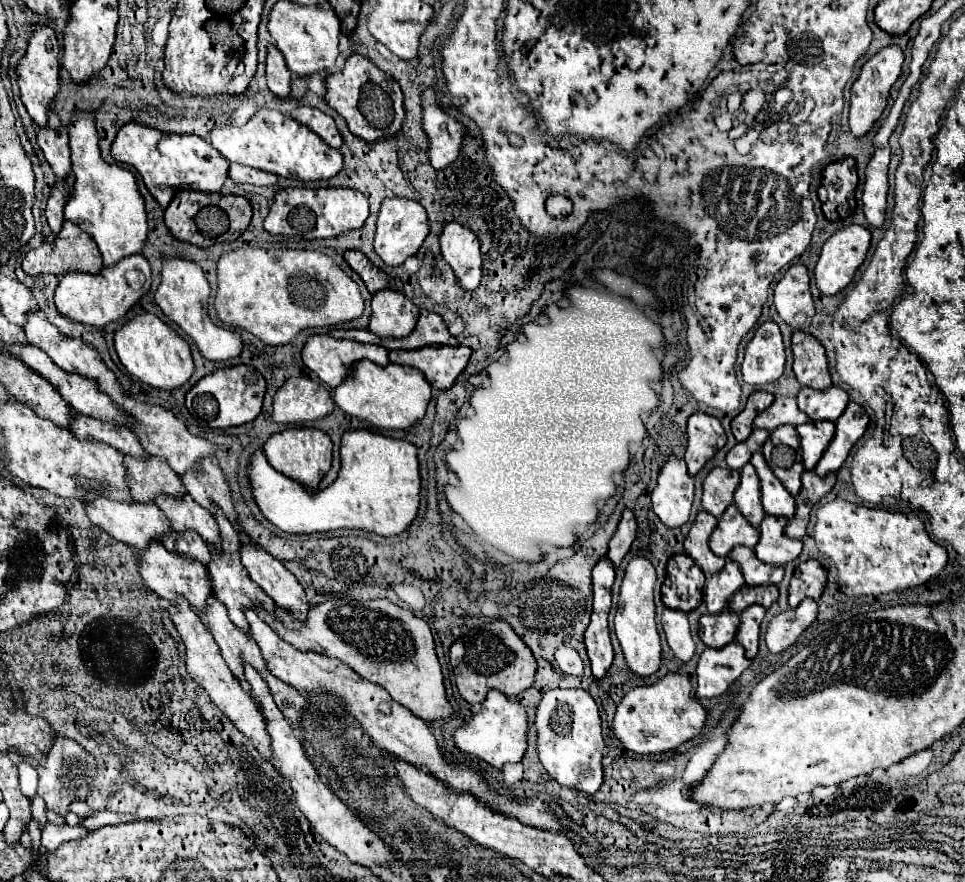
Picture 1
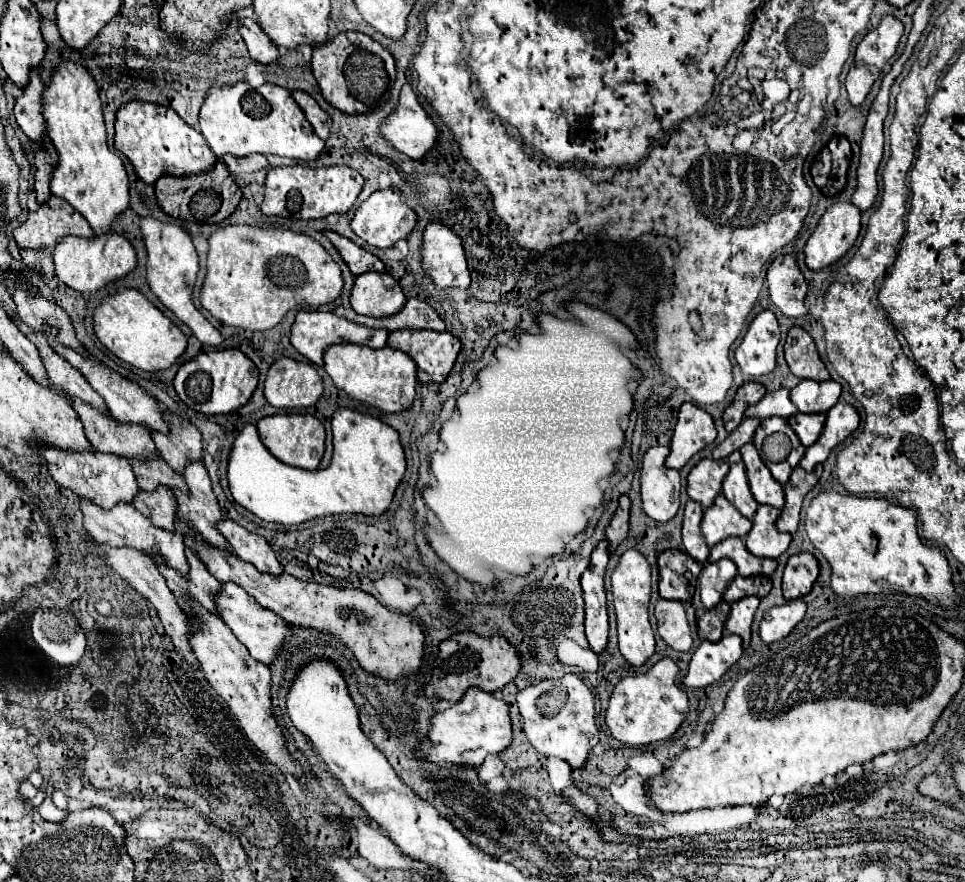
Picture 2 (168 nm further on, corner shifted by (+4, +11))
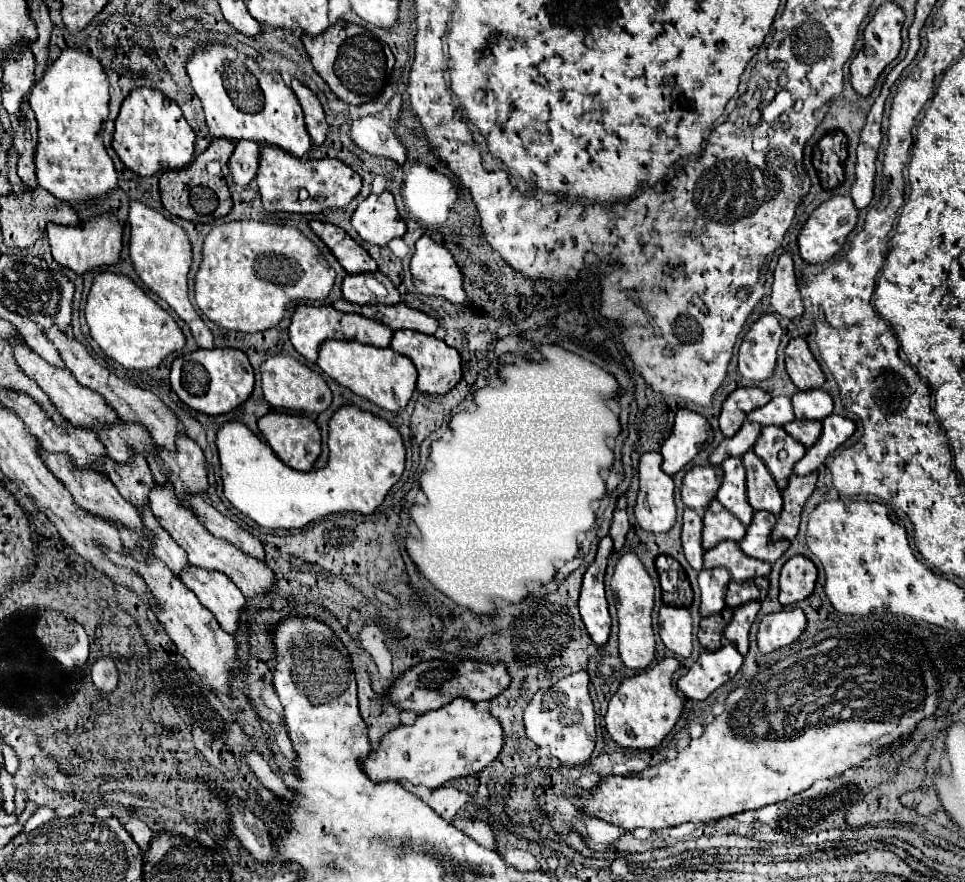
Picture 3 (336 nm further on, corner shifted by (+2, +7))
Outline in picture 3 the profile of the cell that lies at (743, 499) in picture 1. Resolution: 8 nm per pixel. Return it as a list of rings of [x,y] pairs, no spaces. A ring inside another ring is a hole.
[[[729,457],[719,465],[723,469],[723,483],[717,491],[719,503],[731,511],[745,527],[753,519],[753,509],[747,501],[747,489],[745,489],[745,467],[741,457]]]

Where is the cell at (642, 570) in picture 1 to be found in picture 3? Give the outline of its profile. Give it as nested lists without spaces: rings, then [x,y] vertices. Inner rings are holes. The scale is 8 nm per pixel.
[[[623,553],[615,565],[611,591],[617,599],[619,615],[619,657],[629,669],[645,669],[655,657],[655,637],[651,627],[653,613],[653,581],[635,553]]]

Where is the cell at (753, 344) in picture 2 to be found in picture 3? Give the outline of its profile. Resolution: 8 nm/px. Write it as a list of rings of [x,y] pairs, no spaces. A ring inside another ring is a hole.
[[[775,315],[759,317],[739,347],[739,373],[751,381],[773,375],[775,353],[781,343],[781,327]]]

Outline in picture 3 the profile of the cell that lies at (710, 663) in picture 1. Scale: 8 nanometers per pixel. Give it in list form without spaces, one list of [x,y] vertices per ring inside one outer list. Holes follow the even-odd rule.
[[[725,643],[719,651],[703,651],[699,655],[699,659],[695,661],[695,665],[677,681],[677,687],[685,693],[687,699],[695,699],[695,701],[703,701],[707,699],[717,687],[721,687],[723,683],[727,683],[743,665],[743,657],[741,653],[735,649],[735,643]]]

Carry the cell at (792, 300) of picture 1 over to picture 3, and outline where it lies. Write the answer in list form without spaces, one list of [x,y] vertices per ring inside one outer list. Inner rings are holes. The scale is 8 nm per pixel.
[[[781,253],[775,273],[773,273],[773,293],[771,305],[781,317],[795,319],[803,313],[803,299],[797,289],[797,279],[793,273],[793,261],[789,253]]]

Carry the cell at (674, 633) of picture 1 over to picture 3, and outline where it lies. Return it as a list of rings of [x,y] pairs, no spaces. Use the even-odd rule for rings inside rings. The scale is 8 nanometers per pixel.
[[[663,605],[659,609],[659,635],[669,651],[679,657],[691,657],[691,615],[685,607]]]

